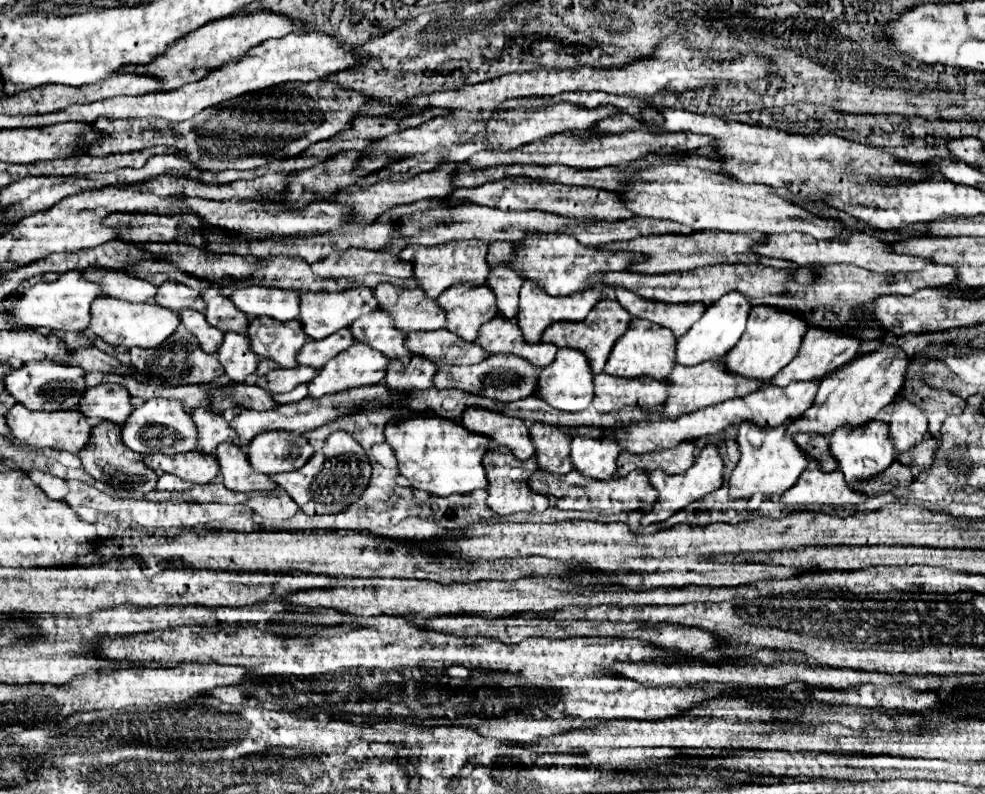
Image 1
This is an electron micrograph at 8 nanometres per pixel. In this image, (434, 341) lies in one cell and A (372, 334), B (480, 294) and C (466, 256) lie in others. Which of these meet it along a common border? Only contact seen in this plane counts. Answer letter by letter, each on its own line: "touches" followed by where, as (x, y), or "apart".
A: touches (405, 346)
B: touches (458, 336)
C: apart

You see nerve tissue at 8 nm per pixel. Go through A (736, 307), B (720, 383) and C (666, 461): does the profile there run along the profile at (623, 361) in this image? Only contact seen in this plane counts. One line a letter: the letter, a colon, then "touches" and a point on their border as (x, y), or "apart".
A: touches (674, 352)
B: touches (671, 371)
C: apart

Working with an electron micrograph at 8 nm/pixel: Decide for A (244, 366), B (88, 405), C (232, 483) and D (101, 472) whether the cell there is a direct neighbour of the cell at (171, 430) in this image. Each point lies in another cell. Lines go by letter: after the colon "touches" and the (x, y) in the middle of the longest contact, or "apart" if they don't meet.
A: apart
B: touches (127, 417)
C: apart
D: touches (127, 447)

